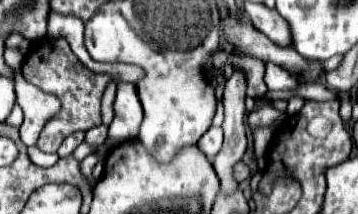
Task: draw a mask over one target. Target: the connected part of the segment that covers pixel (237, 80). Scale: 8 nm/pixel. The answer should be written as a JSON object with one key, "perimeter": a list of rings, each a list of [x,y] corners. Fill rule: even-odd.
{"perimeter":[[[234,69],[230,79],[224,87],[224,145],[216,159],[212,161],[218,177],[220,177],[220,193],[230,195],[238,183],[232,177],[232,167],[236,161],[242,159],[246,151],[246,109],[244,109],[244,97],[246,97],[246,73],[244,69]]]}

